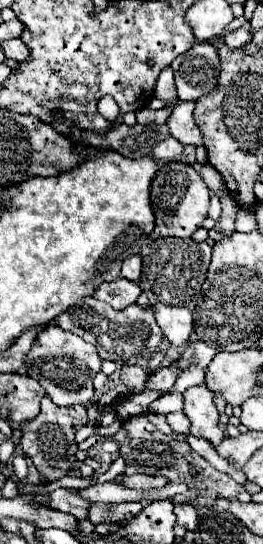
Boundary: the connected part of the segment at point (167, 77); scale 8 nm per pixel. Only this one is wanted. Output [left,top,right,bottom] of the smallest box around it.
[155,66,177,106]

